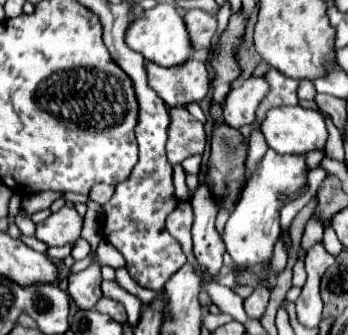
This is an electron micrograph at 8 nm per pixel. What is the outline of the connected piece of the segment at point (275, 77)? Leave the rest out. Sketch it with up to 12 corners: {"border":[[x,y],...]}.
{"border":[[270,68],[264,78],[270,92],[256,110],[256,120],[242,128],[246,144],[250,132],[260,130],[274,106],[296,106],[298,80]]}

